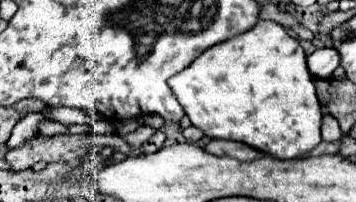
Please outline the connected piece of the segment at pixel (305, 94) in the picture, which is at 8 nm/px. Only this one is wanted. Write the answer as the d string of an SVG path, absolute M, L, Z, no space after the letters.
M260 19L254 29L248 29L246 33L240 33L222 45L206 49L206 53L194 59L184 71L170 77L168 85L172 87L192 125L210 139L242 141L278 159L294 159L304 155L322 141L322 109L316 97L314 79L306 67L304 49L292 35L288 35L286 29L282 29L282 25L274 25L274 21Z

